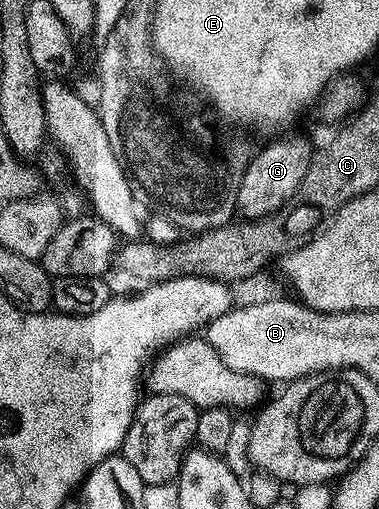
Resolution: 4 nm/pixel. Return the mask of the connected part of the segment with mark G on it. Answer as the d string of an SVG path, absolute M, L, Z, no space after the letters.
M291 135L268 141L257 155L249 158L248 168L239 176L240 188L234 194L235 210L252 219L248 221L263 221L275 215L289 199L295 199L296 191L302 185L302 177L306 177L306 169L310 169L312 164L314 147L306 140Z

